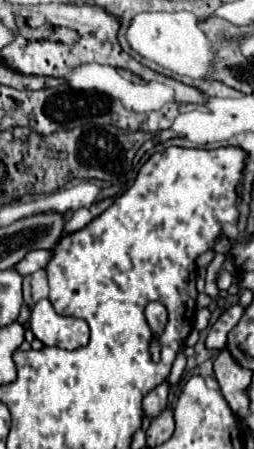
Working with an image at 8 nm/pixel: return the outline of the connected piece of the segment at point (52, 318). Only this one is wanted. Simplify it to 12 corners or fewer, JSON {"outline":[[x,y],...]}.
{"outline":[[49,300],[33,306],[29,326],[45,346],[89,344],[89,324],[57,314]]}

